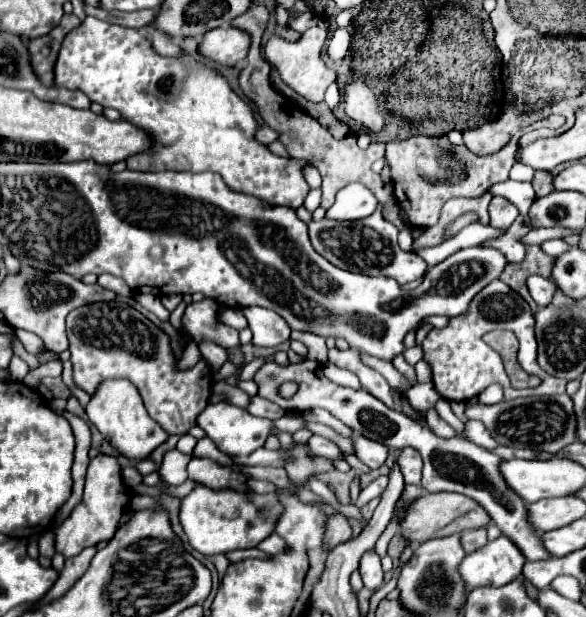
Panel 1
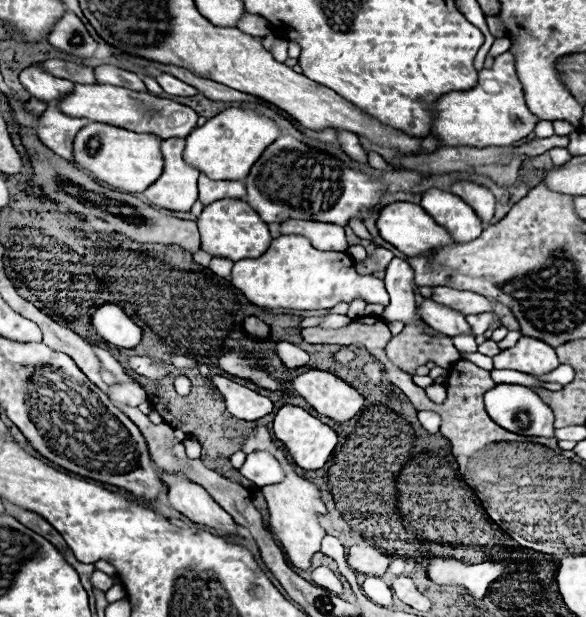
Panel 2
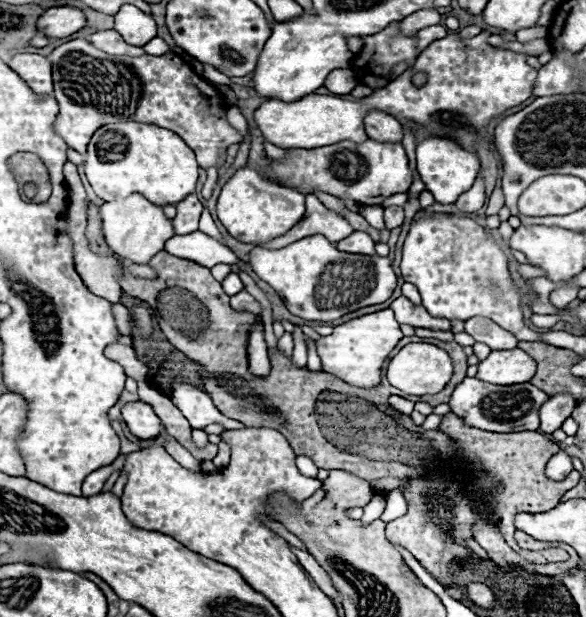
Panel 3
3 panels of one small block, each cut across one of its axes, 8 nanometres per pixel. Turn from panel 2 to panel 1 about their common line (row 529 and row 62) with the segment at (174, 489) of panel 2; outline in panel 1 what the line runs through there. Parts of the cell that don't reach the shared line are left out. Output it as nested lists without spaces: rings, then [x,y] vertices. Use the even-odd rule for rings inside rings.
[[[216,28],[204,34],[202,42],[198,44],[198,54],[224,68],[230,68],[246,58],[248,46],[250,46],[250,38],[242,30]]]

